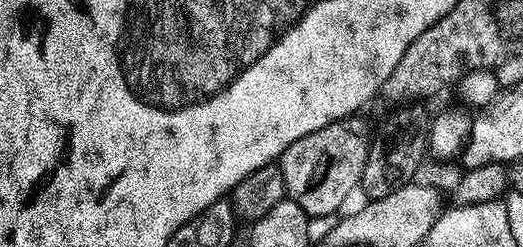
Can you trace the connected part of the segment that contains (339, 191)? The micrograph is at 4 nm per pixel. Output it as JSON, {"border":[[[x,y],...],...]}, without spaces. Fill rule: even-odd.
{"border":[[[358,118],[354,119],[355,130],[347,126],[351,124],[346,121],[334,122],[317,132],[309,132],[309,136],[301,136],[301,140],[293,140],[277,160],[284,176],[286,197],[312,218],[338,215],[344,209],[342,206],[347,197],[360,189],[373,130],[367,127],[365,119]]]}

